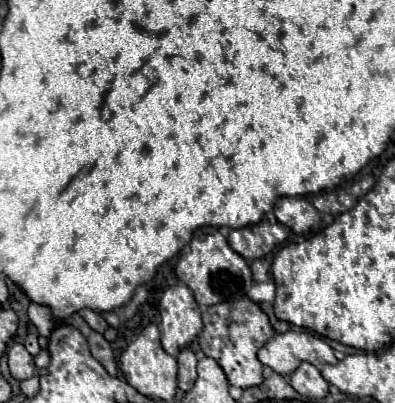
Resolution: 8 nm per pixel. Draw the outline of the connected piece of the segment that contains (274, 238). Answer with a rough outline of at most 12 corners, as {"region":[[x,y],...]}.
{"region":[[262,220],[233,229],[229,245],[245,259],[261,259],[287,240],[288,228]]}

